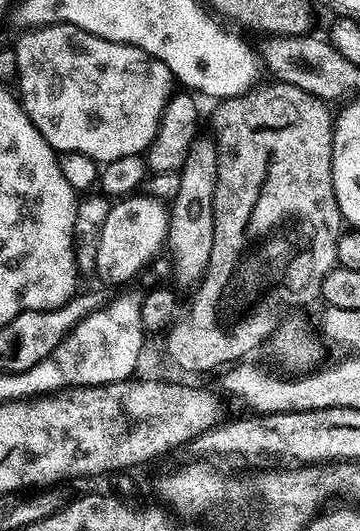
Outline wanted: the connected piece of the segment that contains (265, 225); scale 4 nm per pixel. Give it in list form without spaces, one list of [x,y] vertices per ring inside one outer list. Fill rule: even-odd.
[[[277,81],[263,82],[255,85],[243,95],[235,95],[233,99],[224,99],[211,117],[214,126],[212,138],[218,150],[218,172],[216,173],[216,193],[214,194],[214,236],[212,237],[212,257],[202,281],[193,292],[194,301],[190,307],[190,324],[177,322],[170,328],[166,339],[166,351],[170,359],[182,371],[214,371],[217,367],[225,368],[245,360],[262,342],[275,332],[274,315],[270,310],[281,303],[296,307],[300,303],[310,303],[321,296],[321,285],[326,274],[337,264],[336,245],[344,230],[344,220],[340,213],[340,205],[334,196],[332,181],[332,145],[334,144],[334,119],[325,102],[312,93],[304,93],[304,89],[296,89],[296,85],[279,83]]]

